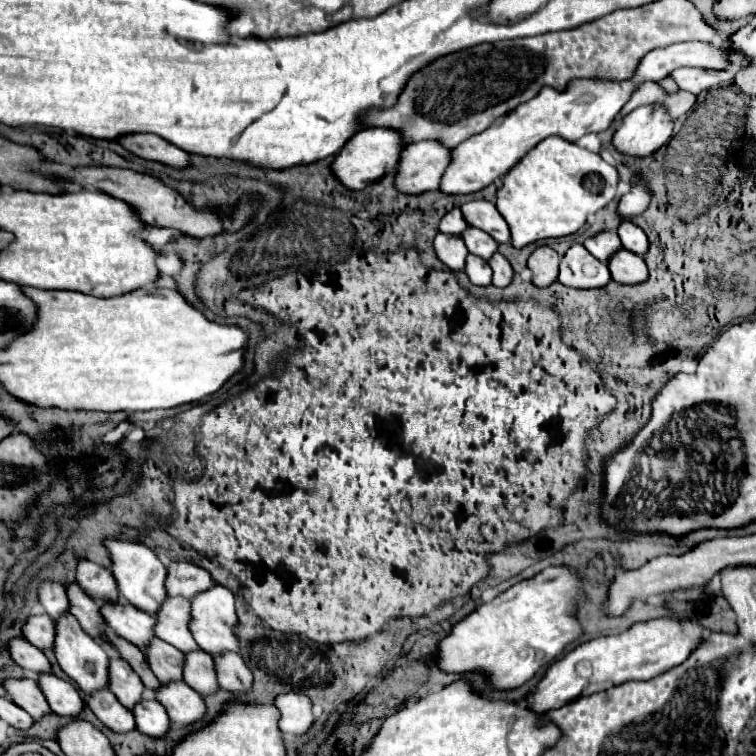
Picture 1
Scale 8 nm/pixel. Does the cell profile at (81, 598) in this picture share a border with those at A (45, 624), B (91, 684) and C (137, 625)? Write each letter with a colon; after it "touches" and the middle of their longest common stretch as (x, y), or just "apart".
A: apart
B: touches (83, 629)
C: touches (102, 615)

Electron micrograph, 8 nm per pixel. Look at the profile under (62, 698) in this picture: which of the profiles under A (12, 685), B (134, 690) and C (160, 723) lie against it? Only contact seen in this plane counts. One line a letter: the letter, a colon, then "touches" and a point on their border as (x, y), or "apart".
A: touches (44, 696)
B: apart
C: apart

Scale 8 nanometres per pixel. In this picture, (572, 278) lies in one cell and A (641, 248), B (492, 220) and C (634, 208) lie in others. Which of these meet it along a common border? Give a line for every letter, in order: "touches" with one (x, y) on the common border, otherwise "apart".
A: apart
B: apart
C: apart

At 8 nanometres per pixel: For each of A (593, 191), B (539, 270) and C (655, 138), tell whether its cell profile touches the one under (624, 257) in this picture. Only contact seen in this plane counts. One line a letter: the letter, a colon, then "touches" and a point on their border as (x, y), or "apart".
A: apart
B: apart
C: apart

